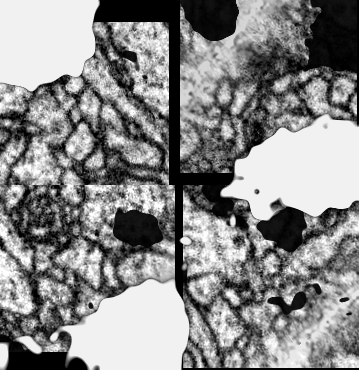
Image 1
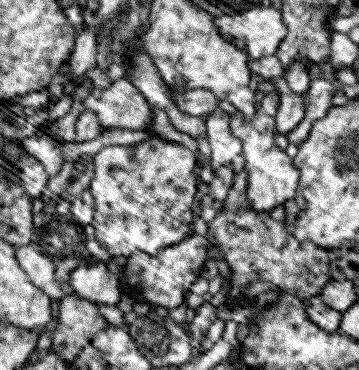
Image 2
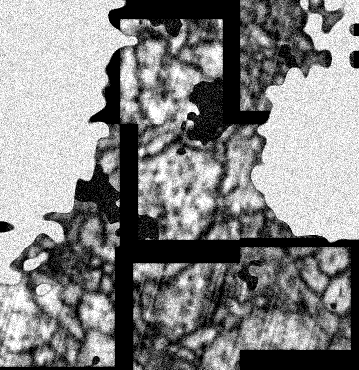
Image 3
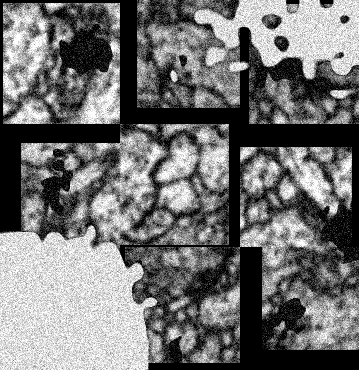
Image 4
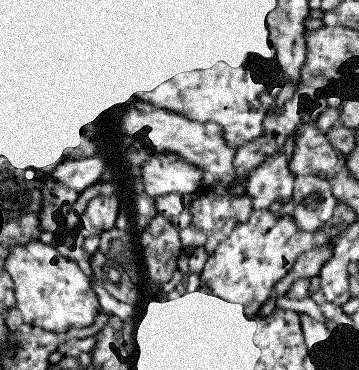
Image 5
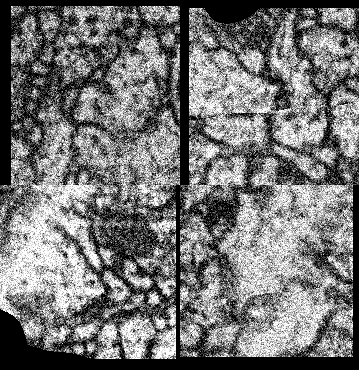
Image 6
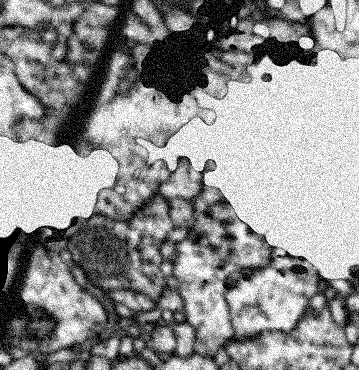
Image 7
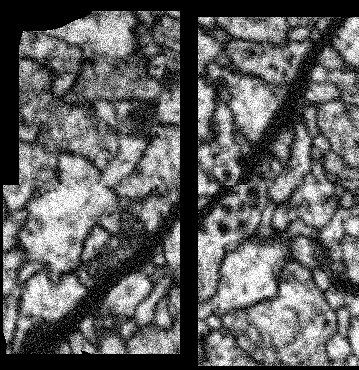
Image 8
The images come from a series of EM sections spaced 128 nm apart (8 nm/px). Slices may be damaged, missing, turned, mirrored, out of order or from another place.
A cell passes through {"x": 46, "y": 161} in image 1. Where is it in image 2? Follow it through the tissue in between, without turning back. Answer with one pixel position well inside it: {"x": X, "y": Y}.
{"x": 46, "y": 147}

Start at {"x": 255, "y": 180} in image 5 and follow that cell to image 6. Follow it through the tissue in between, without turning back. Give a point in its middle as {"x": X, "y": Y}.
{"x": 159, "y": 11}

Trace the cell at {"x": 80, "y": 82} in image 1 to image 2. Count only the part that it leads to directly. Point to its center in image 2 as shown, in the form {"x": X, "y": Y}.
{"x": 85, "y": 46}

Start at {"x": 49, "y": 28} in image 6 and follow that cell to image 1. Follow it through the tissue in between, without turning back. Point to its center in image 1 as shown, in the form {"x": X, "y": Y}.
{"x": 233, "y": 361}

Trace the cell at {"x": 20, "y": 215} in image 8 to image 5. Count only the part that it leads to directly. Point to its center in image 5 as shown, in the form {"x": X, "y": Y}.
{"x": 79, "y": 175}

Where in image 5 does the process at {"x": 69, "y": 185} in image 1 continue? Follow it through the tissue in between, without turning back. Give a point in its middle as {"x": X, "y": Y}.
{"x": 101, "y": 214}

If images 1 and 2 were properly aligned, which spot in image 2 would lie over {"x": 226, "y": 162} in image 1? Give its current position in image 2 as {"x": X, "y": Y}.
{"x": 221, "y": 369}

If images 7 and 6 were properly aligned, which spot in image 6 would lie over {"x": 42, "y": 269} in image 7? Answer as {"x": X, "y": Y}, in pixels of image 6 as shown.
{"x": 58, "y": 247}

